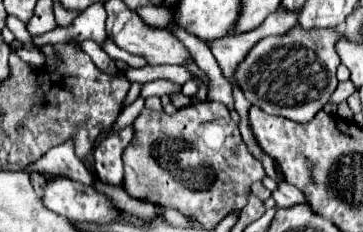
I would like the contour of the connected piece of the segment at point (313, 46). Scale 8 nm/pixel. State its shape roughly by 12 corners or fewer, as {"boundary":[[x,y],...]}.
{"boundary":[[334,28],[266,36],[236,68],[246,100],[310,122],[336,90]]}

